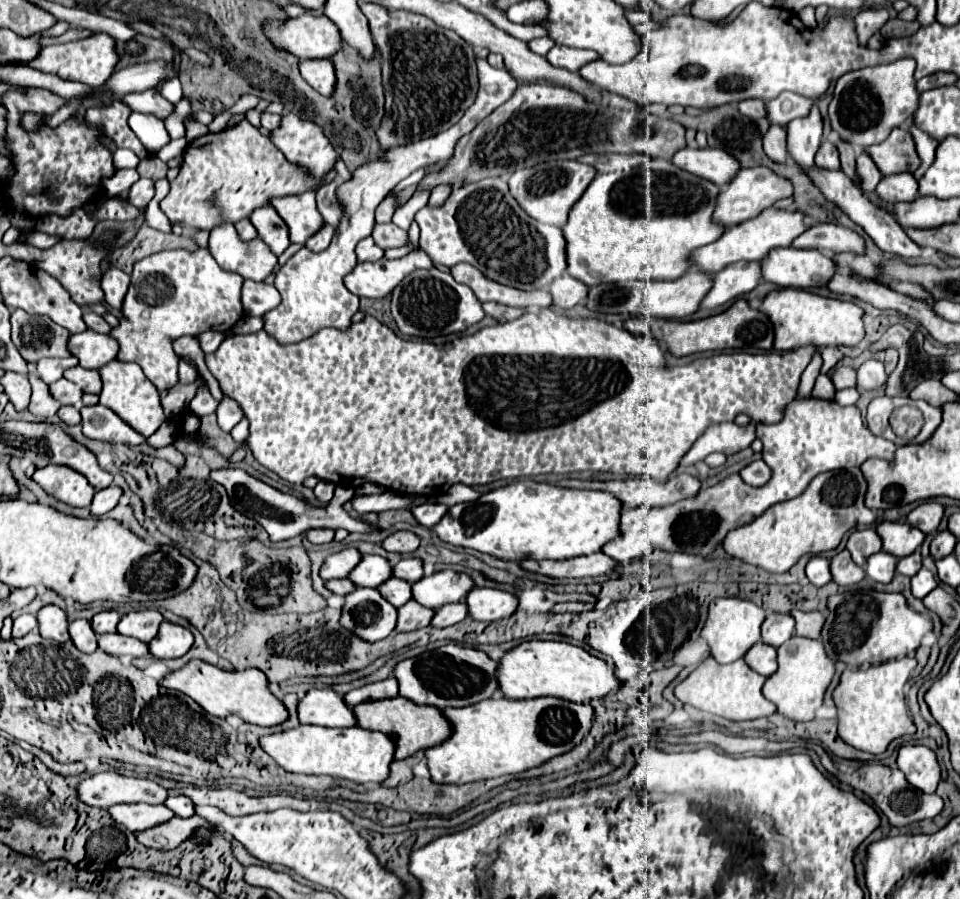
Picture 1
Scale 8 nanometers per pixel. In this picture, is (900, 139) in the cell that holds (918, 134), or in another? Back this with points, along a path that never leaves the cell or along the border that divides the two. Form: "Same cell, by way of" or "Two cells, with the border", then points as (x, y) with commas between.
Two cells, with the border (906, 127), (914, 138), (916, 151), (921, 161), (920, 168), (914, 171), (914, 174)

